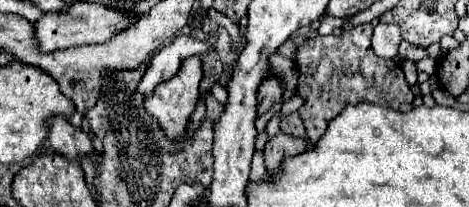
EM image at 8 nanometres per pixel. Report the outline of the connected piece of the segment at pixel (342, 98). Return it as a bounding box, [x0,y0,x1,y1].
[296,25,414,145]

